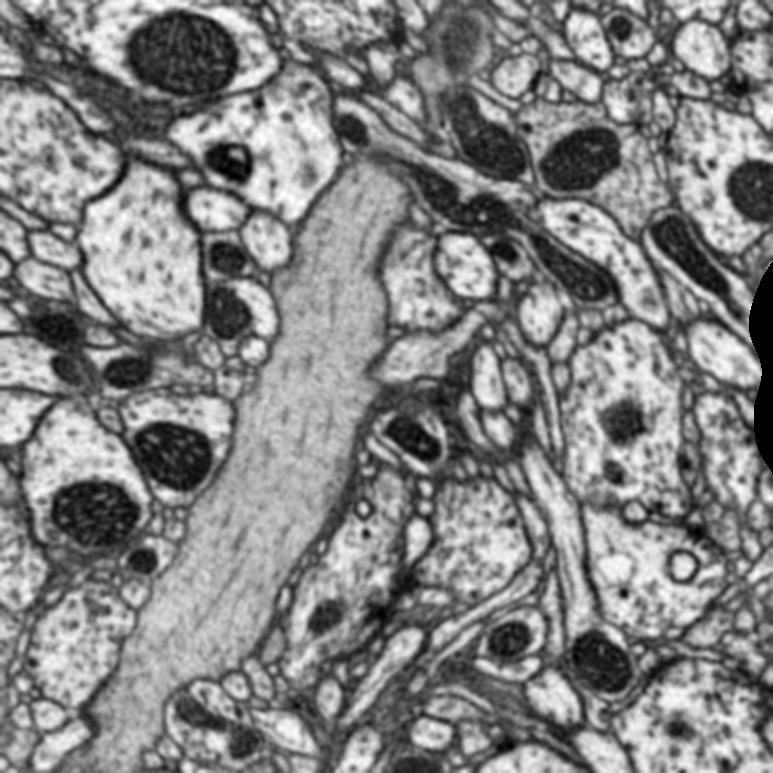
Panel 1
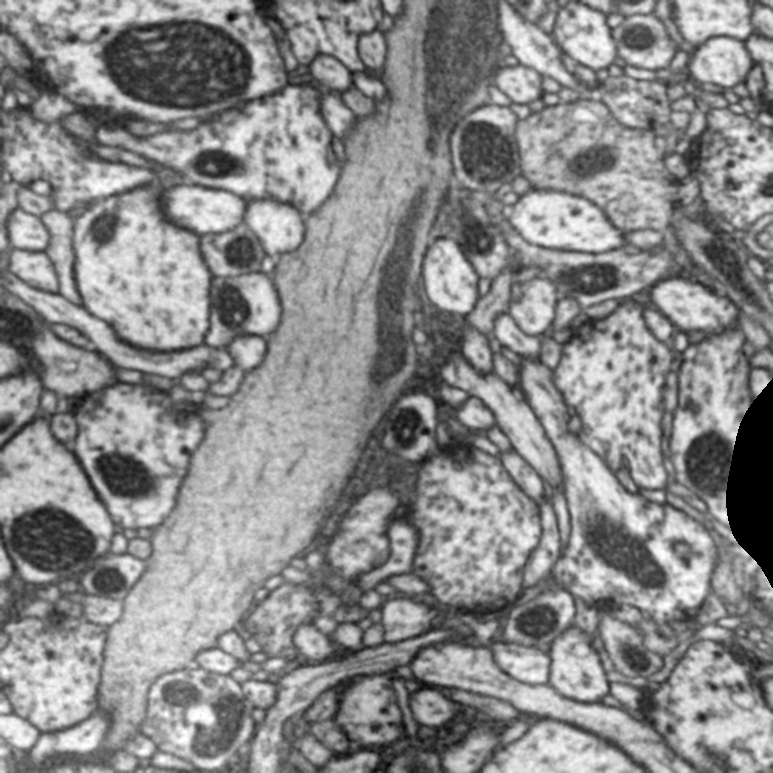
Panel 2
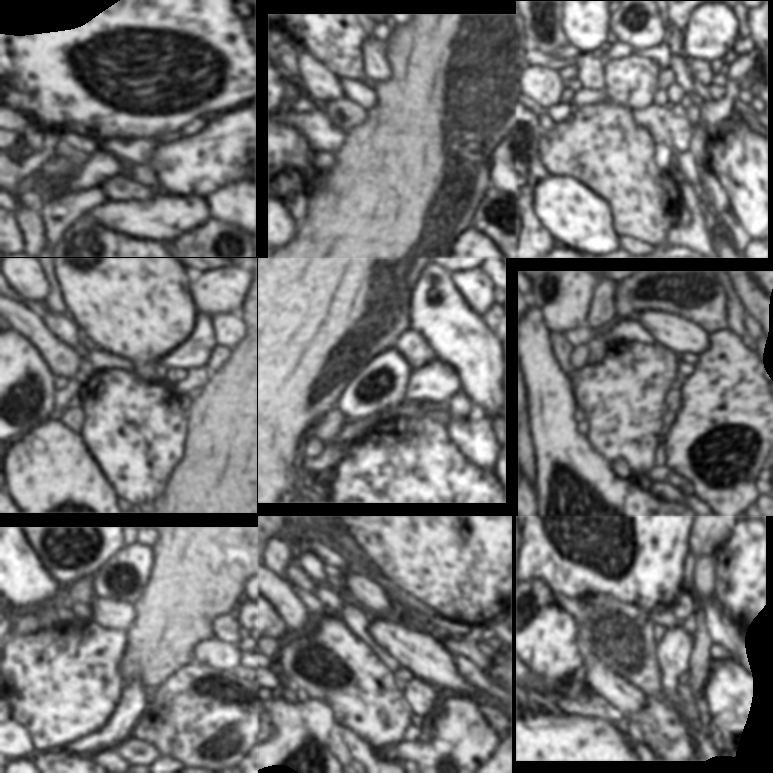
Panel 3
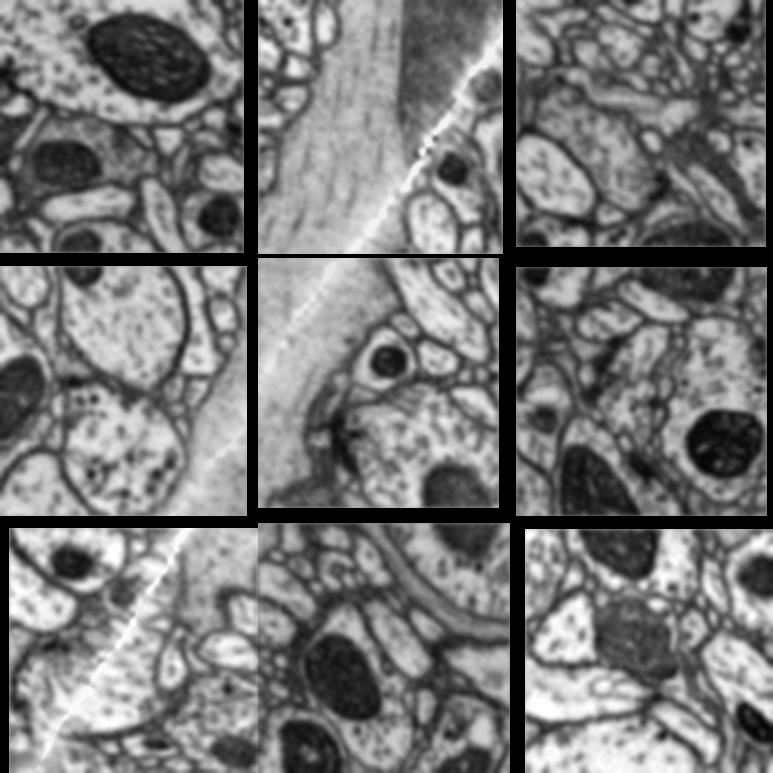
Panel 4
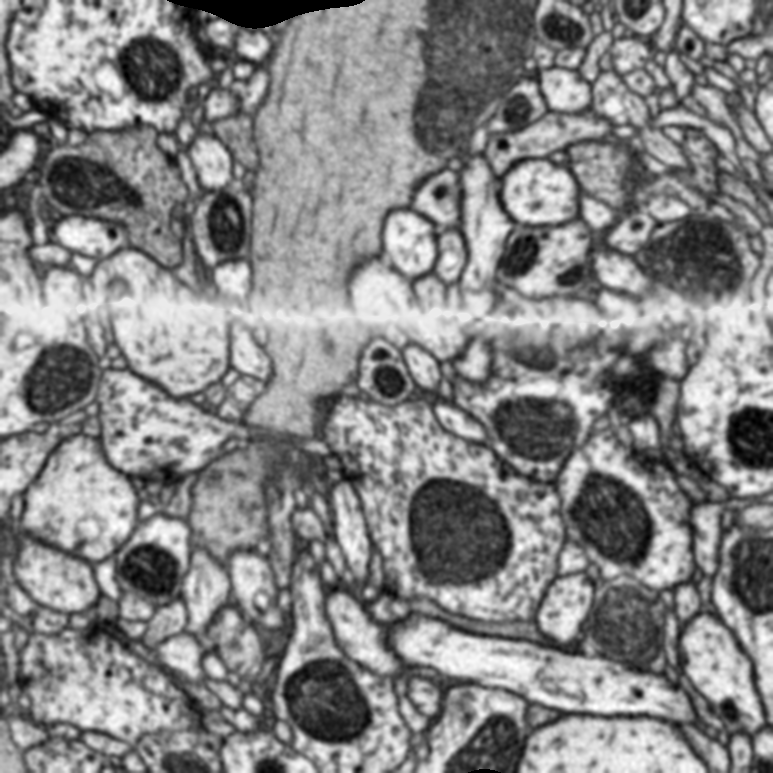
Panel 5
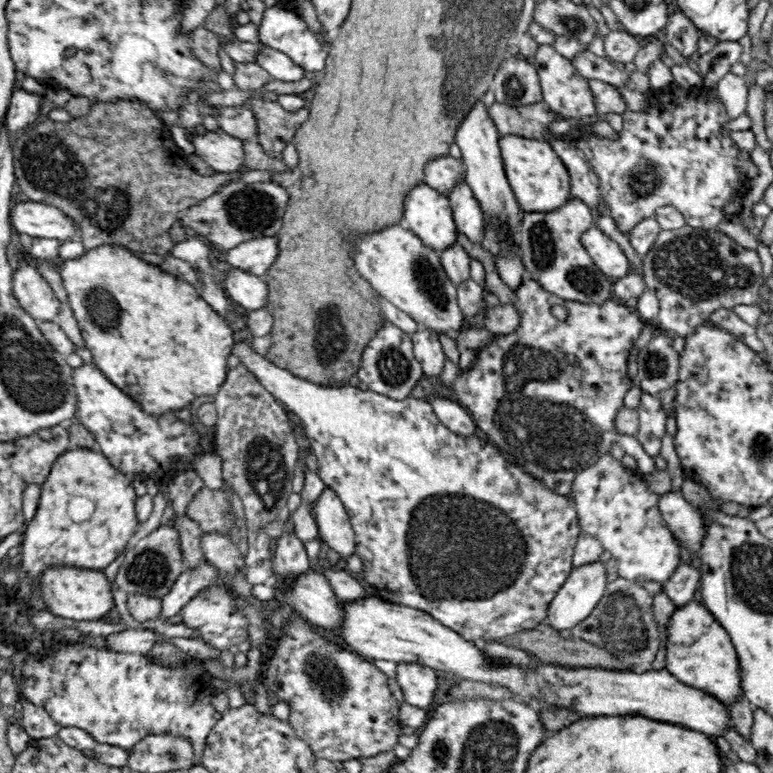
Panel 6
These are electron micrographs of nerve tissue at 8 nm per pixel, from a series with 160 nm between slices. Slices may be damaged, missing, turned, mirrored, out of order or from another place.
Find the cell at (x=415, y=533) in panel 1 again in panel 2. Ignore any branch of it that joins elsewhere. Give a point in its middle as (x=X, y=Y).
(x=403, y=537)

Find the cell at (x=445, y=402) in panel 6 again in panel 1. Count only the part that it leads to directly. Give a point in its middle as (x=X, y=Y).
(x=536, y=529)

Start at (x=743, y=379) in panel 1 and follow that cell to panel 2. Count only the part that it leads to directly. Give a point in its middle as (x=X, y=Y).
(x=690, y=304)

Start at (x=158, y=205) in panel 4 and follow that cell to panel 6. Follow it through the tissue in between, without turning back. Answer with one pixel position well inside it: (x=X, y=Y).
(x=442, y=527)

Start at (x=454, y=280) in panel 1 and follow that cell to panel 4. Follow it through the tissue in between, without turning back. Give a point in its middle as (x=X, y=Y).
(x=432, y=229)

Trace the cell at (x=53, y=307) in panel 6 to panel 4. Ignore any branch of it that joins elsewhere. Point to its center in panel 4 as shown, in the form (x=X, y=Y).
(x=21, y=275)

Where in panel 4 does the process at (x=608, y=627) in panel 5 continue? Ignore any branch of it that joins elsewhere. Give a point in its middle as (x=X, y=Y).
(x=644, y=635)

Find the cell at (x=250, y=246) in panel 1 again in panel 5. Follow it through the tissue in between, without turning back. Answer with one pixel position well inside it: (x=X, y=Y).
(x=213, y=165)

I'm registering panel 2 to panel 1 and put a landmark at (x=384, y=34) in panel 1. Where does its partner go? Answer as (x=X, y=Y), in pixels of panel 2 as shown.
(x=380, y=39)

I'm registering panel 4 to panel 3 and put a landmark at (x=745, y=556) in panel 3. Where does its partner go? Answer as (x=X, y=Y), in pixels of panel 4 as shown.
(x=767, y=568)

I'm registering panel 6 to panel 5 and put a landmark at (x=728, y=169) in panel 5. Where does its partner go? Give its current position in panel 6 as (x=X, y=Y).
(x=720, y=174)

